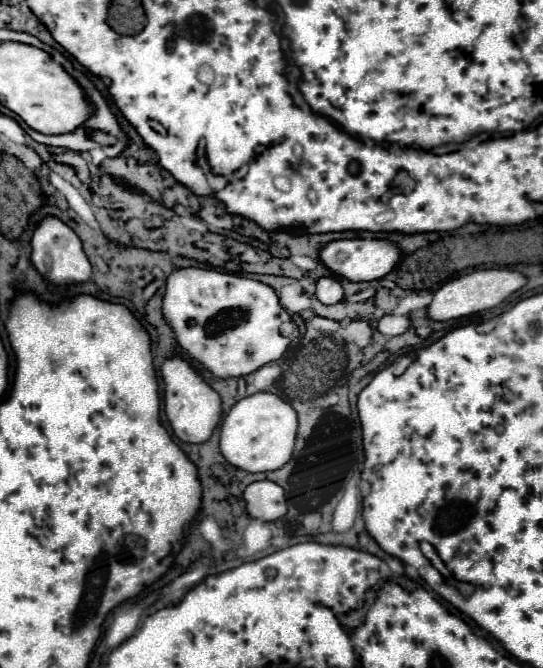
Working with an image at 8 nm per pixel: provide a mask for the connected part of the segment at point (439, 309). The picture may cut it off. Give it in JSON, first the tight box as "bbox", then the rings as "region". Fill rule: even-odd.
{"bbox":[429,268,527,320],"region":[[[481,268],[475,272],[467,272],[455,280],[449,280],[435,292],[433,302],[429,304],[429,316],[433,320],[451,320],[451,318],[469,316],[481,310],[489,310],[499,302],[503,302],[513,292],[517,292],[519,288],[523,288],[525,284],[527,284],[525,274],[513,268]]]}

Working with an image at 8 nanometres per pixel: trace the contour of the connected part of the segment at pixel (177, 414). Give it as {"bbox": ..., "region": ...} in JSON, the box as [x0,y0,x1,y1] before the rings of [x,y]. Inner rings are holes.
{"bbox":[161,356,221,442],"region":[[[171,356],[161,366],[165,382],[165,412],[173,426],[173,432],[183,442],[205,442],[221,420],[221,396],[205,382],[201,372],[183,356]]]}

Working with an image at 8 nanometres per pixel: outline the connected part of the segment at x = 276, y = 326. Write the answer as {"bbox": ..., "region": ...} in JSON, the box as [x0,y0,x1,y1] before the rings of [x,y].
{"bbox":[163,268,299,378],"region":[[[177,268],[167,276],[163,296],[163,316],[173,328],[179,346],[197,362],[201,362],[213,376],[231,378],[247,376],[261,366],[275,362],[283,356],[289,344],[299,338],[299,328],[291,314],[281,306],[275,290],[253,278],[227,274],[217,268]]]}

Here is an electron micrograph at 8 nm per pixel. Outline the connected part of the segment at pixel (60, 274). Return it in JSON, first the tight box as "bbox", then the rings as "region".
{"bbox":[31,216,91,286],"region":[[[45,216],[31,236],[31,262],[49,282],[65,286],[69,282],[87,282],[91,278],[91,262],[83,250],[81,238],[57,216]]]}

